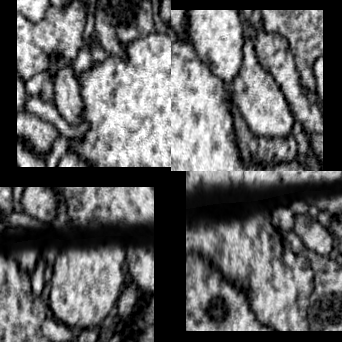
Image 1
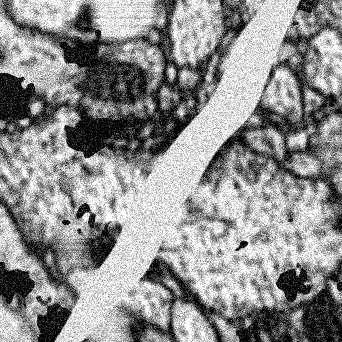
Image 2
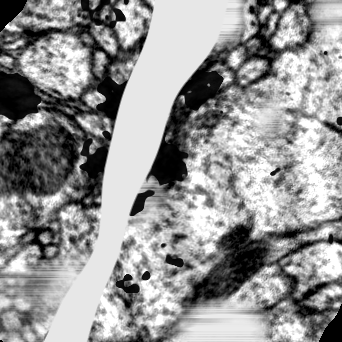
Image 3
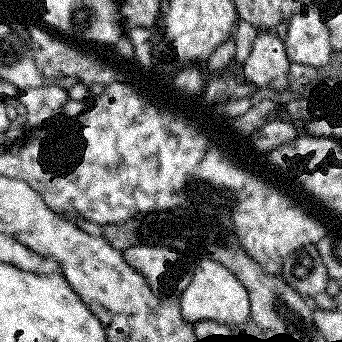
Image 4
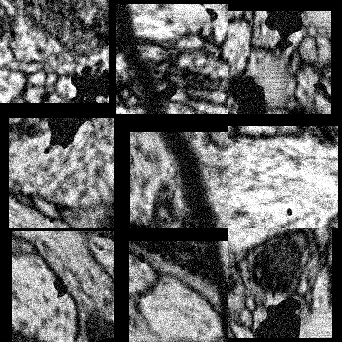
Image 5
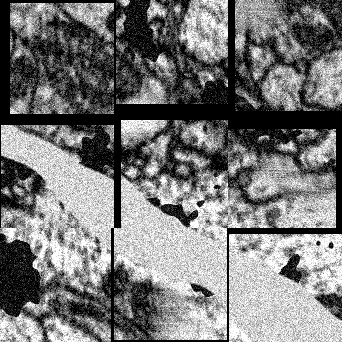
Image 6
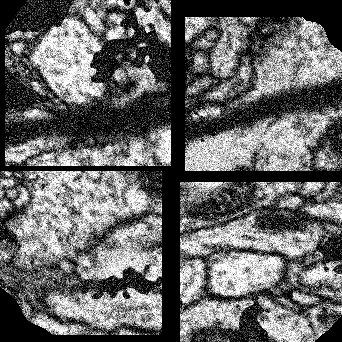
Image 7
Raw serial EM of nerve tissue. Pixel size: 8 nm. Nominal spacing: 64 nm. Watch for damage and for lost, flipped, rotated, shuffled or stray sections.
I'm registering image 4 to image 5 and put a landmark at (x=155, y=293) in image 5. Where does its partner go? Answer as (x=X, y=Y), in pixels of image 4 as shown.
(x=191, y=281)

